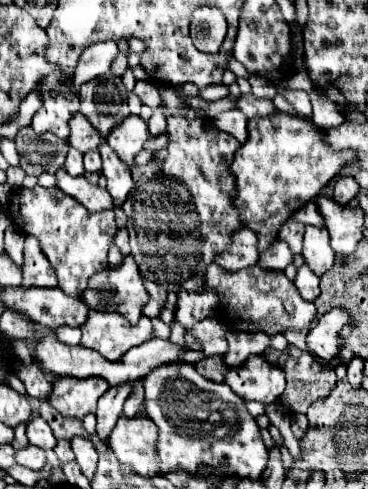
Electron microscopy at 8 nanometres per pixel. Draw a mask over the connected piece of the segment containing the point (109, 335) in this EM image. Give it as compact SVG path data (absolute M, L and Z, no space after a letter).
M90 311L88 321L80 329L80 343L110 361L118 361L130 347L148 341L153 335L151 319L144 315L136 325L130 325L126 319L120 319L120 313L98 311Z

